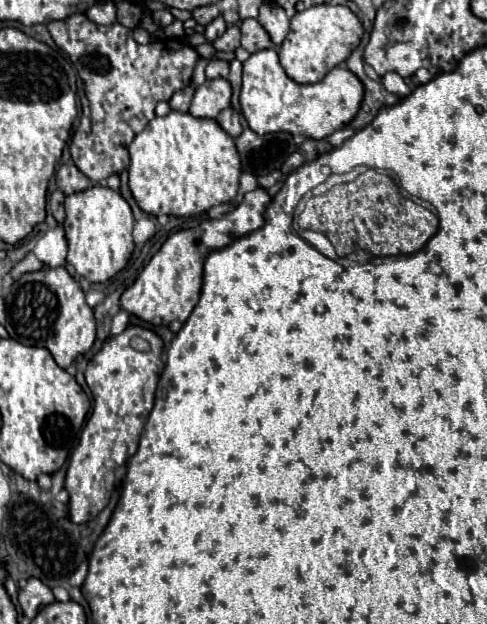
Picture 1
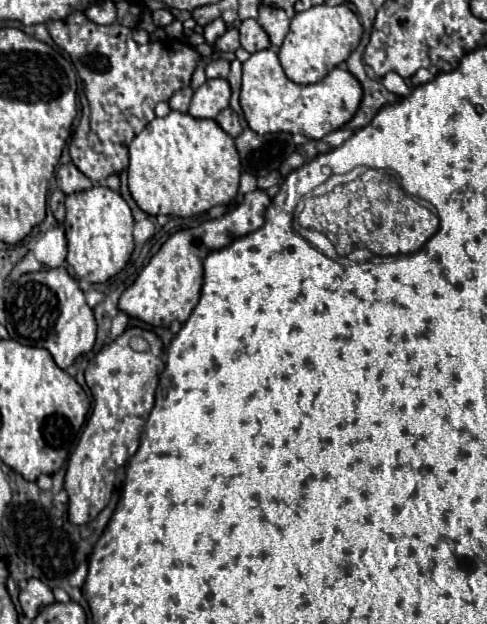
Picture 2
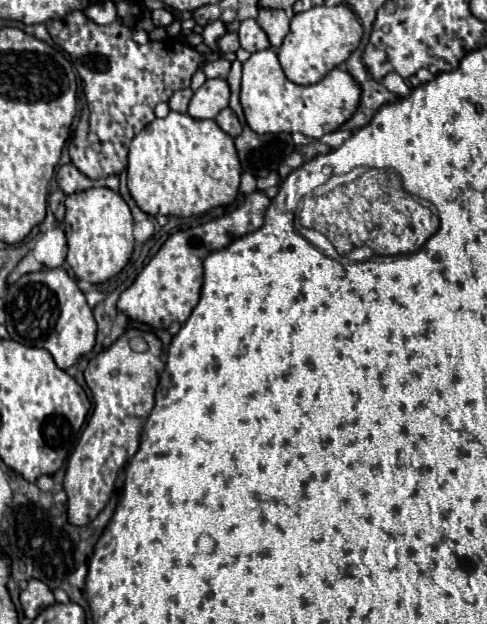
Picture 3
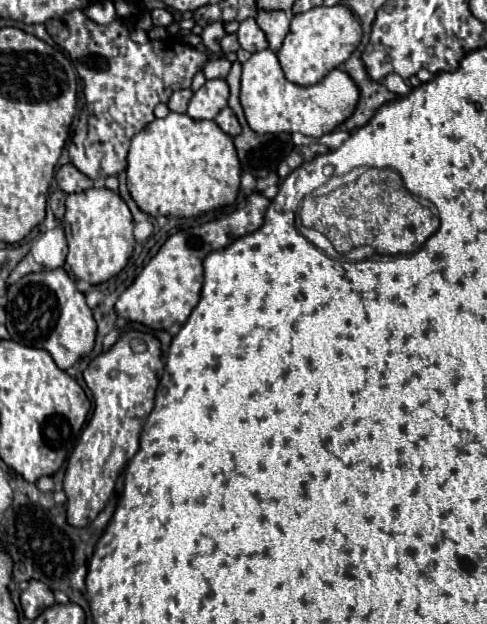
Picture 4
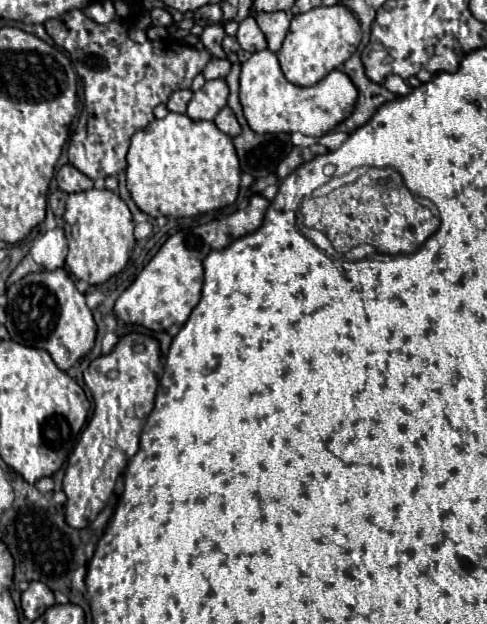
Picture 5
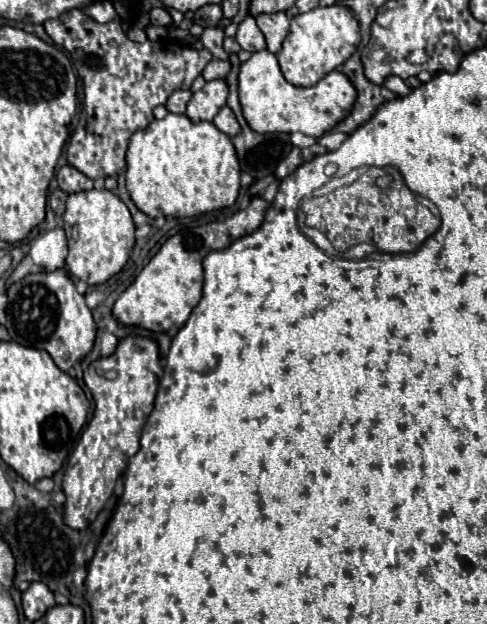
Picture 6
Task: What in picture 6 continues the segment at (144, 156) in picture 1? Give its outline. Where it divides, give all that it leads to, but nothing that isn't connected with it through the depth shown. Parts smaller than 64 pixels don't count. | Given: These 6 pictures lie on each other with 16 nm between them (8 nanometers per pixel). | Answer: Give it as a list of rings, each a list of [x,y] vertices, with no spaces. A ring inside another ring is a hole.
[[[168,114],[162,120],[150,122],[144,130],[136,132],[130,138],[130,146],[126,152],[126,188],[144,214],[150,218],[158,216],[174,216],[186,218],[212,210],[220,210],[232,206],[238,198],[240,190],[240,164],[236,158],[236,150],[232,146],[230,136],[220,132],[212,122],[192,122],[184,114]]]

